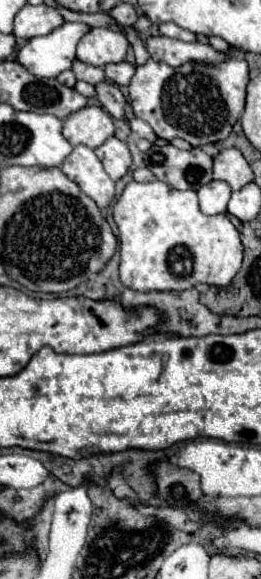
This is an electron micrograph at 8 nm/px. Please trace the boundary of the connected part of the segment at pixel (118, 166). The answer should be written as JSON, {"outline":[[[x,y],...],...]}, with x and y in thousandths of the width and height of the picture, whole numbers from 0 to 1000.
{"outline":[[[418,237],[387,254],[364,257],[364,268],[387,275],[410,302],[441,313],[464,309],[502,285],[502,268],[487,250],[448,237]]]}

